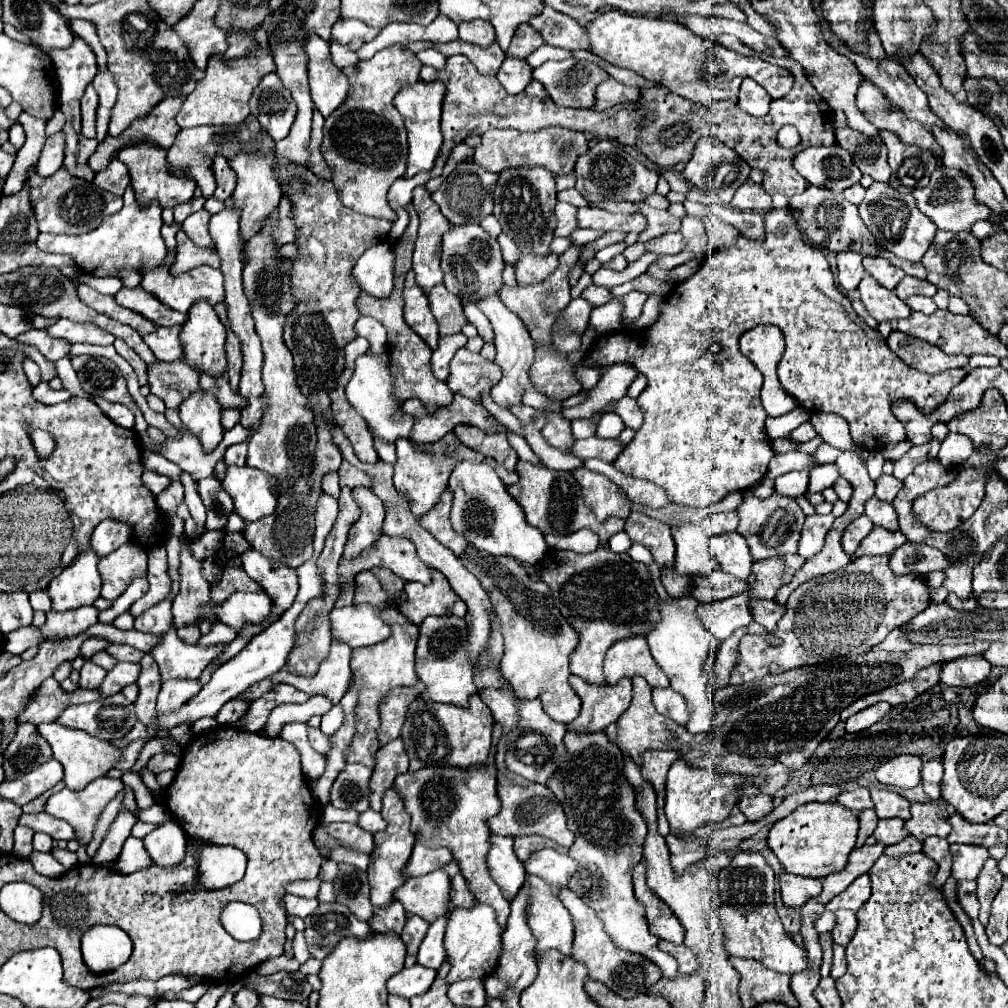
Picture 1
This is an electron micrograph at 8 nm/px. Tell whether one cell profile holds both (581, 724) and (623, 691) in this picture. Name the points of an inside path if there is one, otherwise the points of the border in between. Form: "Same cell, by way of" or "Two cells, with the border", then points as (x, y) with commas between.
Same cell, by way of (589, 704)

